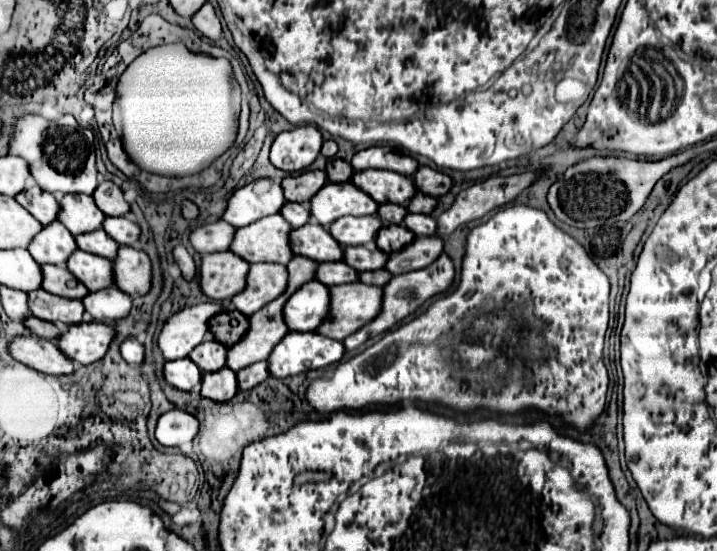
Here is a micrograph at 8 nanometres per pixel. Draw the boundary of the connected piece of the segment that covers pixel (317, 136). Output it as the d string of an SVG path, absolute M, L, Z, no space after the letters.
M311 125L283 131L275 137L271 145L271 163L287 173L303 171L319 155L321 143L323 139L319 129Z

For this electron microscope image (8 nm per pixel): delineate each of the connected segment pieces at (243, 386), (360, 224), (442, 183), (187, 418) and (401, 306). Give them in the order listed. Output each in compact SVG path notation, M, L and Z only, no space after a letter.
M265 361L255 363L255 365L249 365L249 367L245 367L241 373L237 373L239 391L249 391L249 389L253 389L255 385L263 383L267 377L269 377L269 373L267 373Z
M375 215L367 217L341 217L331 223L331 237L341 245L365 245L375 239L381 229L381 219Z
M419 167L413 175L413 185L417 191L427 193L429 197L441 197L451 189L451 179L431 167Z
M173 409L159 417L155 437L165 447L179 447L191 443L197 431L199 431L199 423L193 415L181 409Z
M443 253L433 265L429 265L429 267L425 267L425 269L409 271L409 273L405 273L405 275L395 275L395 277L389 281L389 285L383 287L381 313L379 313L373 321L365 323L357 333L351 333L349 337L345 337L345 339L343 339L345 349L347 349L347 351L353 351L353 349L357 349L359 345L363 345L367 339L377 337L377 335L381 335L383 331L391 329L397 321L405 319L405 317L411 315L417 307L421 307L429 297L433 297L433 295L445 291L445 289L453 283L453 277L455 277L455 269L453 269L451 259L449 259L445 253Z

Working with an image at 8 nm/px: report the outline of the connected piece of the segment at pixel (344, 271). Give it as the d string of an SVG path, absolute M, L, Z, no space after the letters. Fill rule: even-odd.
M333 261L333 263L321 263L317 267L315 279L321 281L323 285L341 285L341 283L353 283L357 281L357 271L345 265L343 261Z

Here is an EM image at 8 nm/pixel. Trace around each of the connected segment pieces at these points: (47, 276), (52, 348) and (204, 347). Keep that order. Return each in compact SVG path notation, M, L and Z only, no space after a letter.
M41 265L43 281L41 287L53 295L69 297L69 299L83 299L89 291L83 283L79 283L65 267L57 265Z
M33 333L13 337L7 349L19 363L47 375L69 375L75 371L73 361L67 359L53 341L41 339Z
M203 341L201 345L197 345L189 359L203 371L219 371L225 367L225 355L227 355L227 347L217 343L217 341Z

